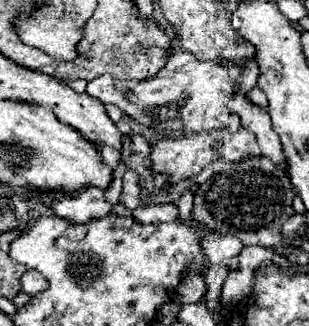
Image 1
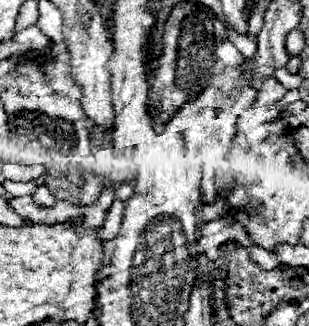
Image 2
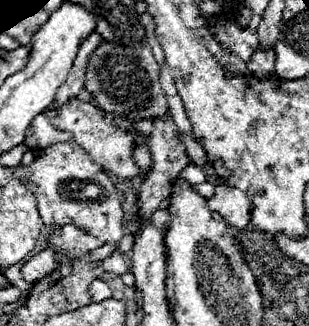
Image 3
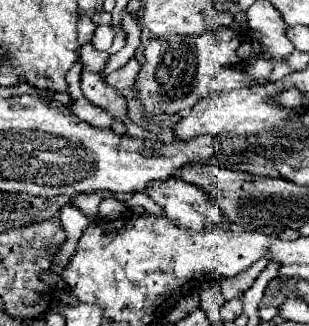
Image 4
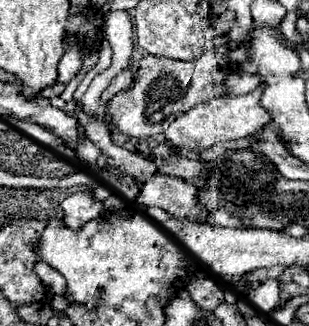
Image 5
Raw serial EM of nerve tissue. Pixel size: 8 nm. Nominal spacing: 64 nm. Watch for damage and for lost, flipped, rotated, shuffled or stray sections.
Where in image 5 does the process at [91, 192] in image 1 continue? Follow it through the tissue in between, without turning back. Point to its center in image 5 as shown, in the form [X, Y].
[79, 208]

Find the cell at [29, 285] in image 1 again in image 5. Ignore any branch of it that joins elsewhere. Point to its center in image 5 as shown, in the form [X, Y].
[58, 284]

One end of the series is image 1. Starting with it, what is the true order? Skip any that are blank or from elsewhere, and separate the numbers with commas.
1, 3, 5, 4, 2

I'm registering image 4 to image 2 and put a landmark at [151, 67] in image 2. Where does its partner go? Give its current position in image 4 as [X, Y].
[253, 169]

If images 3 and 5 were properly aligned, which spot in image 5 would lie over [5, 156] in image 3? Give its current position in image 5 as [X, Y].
[239, 39]

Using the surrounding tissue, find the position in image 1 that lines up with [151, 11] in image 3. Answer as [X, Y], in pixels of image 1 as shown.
[285, 262]

